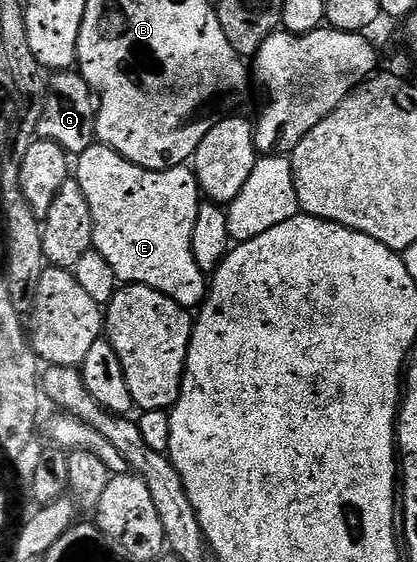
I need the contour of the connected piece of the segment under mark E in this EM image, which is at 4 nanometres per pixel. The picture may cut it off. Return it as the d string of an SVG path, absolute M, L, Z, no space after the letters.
M97 142L93 146L89 146L89 150L85 150L74 161L73 178L81 186L81 191L85 193L85 202L89 202L89 214L93 214L94 251L99 252L101 258L105 258L105 262L109 262L109 266L113 266L113 274L117 279L124 285L140 284L141 286L149 286L153 290L165 294L173 302L177 302L185 309L198 309L203 301L207 299L209 280L204 272L199 269L197 262L193 258L193 226L197 226L197 210L201 203L199 183L197 182L194 171L190 167L184 166L182 168L167 168L164 172L154 172L153 170L142 168L133 162L129 162L121 154L117 154L109 145Z

